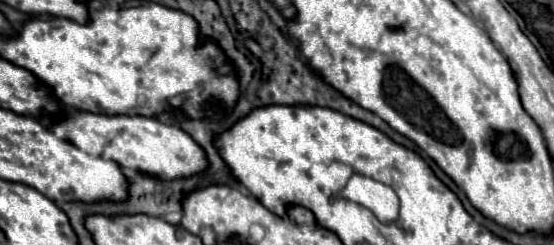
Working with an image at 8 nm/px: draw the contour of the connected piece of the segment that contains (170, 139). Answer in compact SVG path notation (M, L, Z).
M75 112L65 116L67 118L63 122L51 126L51 132L57 138L65 138L89 154L119 162L123 168L143 172L161 180L179 180L205 172L209 166L205 150L201 150L201 146L197 146L197 142L187 132L163 124L157 118L105 116L91 112Z

